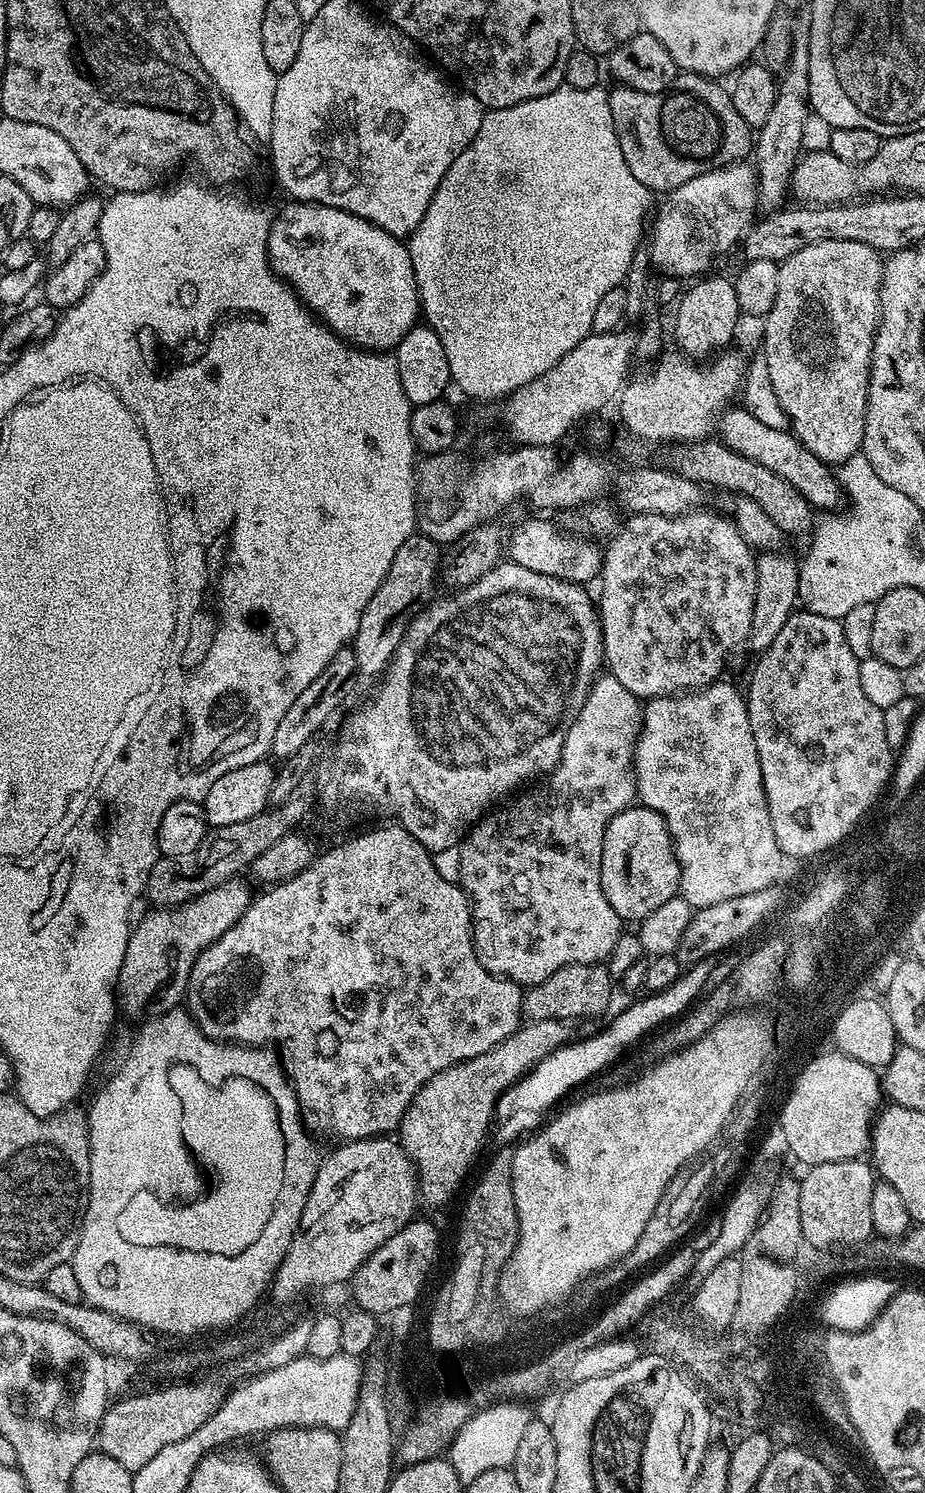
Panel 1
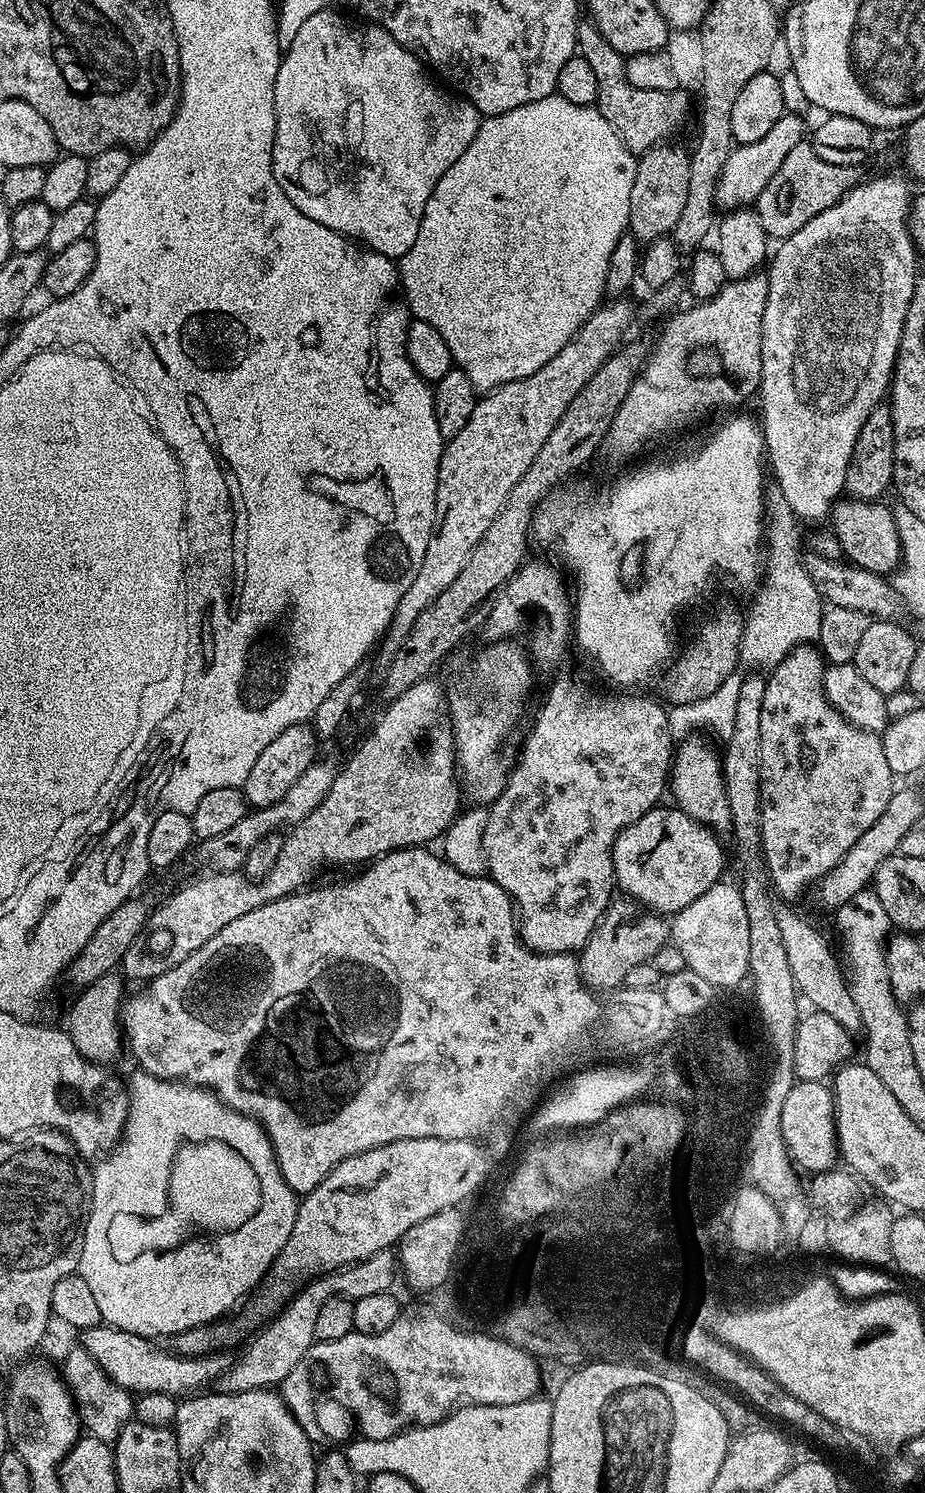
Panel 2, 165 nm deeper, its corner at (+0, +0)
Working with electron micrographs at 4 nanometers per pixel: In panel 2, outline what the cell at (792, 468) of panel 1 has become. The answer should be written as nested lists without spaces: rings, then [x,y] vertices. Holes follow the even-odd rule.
[[[842,498],[832,505],[830,528],[839,540],[843,555],[862,569],[886,576],[900,565],[901,539],[892,508],[881,501]],[[832,524],[832,525],[831,525]]]

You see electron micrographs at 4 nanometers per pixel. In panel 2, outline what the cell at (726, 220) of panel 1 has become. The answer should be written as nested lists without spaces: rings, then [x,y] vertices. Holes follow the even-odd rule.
[[[786,114],[778,118],[778,122],[774,122],[774,127],[770,129],[770,134],[758,138],[758,142],[733,147],[730,158],[726,158],[726,166],[722,166],[720,181],[716,184],[717,205],[724,210],[755,205],[762,190],[766,190],[766,182],[770,182],[770,178],[774,178],[774,173],[778,171],[778,166],[782,166],[786,154],[790,154],[790,150],[794,150],[794,146],[805,139],[804,122],[804,116]]]

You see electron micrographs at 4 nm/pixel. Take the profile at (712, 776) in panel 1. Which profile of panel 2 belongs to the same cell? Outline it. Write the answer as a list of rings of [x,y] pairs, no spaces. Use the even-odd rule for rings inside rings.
[[[692,734],[687,739],[681,741],[675,749],[672,767],[670,769],[670,796],[674,799],[675,807],[681,808],[690,818],[694,818],[698,823],[704,824],[707,828],[715,830],[717,833],[727,833],[732,827],[732,814],[730,802],[726,796],[726,786],[724,785],[724,766],[722,756],[719,751],[715,752],[704,740],[699,740],[699,735]]]

